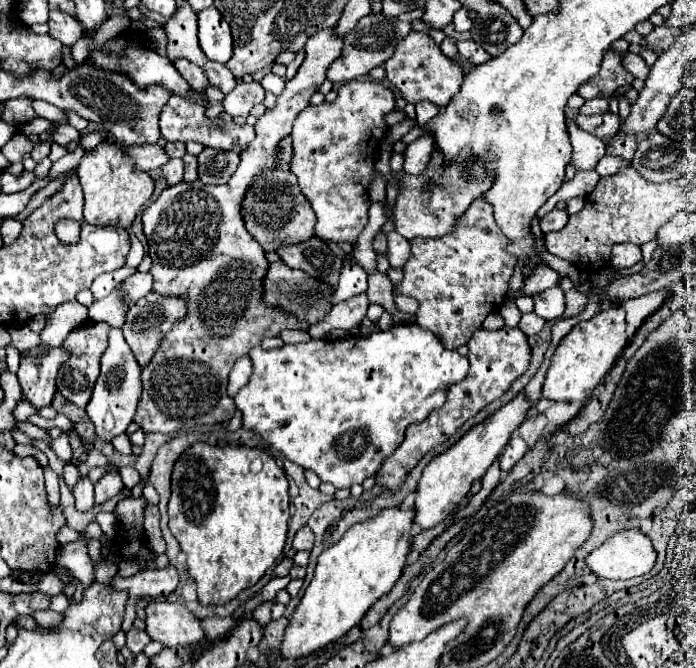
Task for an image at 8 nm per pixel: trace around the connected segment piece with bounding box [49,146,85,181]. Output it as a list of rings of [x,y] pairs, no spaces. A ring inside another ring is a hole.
[[[78,146],[73,153],[68,153],[60,160],[54,162],[49,171],[50,181],[53,181],[60,174],[76,167],[84,153],[84,149]]]

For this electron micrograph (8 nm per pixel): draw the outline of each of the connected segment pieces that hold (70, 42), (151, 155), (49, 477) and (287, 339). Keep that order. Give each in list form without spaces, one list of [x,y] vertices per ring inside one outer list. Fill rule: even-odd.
[[[52,10],[48,26],[50,26],[50,36],[60,40],[66,46],[74,46],[82,38],[82,28],[80,28],[78,20],[66,12]]]
[[[144,144],[144,146],[124,146],[124,154],[128,154],[134,160],[136,170],[152,170],[160,168],[168,162],[166,152],[156,144]]]
[[[46,466],[44,468],[44,478],[46,478],[48,504],[50,504],[50,508],[56,508],[60,504],[60,484],[58,484],[58,476],[56,476],[56,472],[50,466]]]
[[[284,330],[280,334],[280,338],[284,340],[284,344],[302,344],[302,342],[310,342],[312,338],[308,336],[306,330]]]

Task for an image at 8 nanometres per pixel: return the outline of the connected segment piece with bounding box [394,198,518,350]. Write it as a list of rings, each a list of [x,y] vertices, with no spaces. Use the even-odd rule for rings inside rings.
[[[476,198],[458,218],[452,232],[440,238],[412,238],[412,256],[404,264],[404,278],[394,292],[420,302],[416,324],[430,330],[444,348],[456,350],[482,328],[488,314],[498,312],[506,300],[508,280],[516,266],[516,256],[508,252],[510,240],[492,216],[492,204]]]

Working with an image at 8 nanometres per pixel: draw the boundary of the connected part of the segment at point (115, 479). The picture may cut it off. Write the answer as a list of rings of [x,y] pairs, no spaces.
[[[106,470],[104,476],[94,484],[94,488],[96,488],[96,504],[102,504],[102,502],[114,498],[124,488],[120,472],[118,470],[116,472]]]

